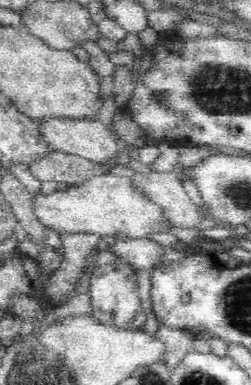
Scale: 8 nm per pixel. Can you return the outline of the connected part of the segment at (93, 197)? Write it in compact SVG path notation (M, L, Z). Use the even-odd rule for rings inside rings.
M99 174L69 185L66 190L50 194L37 192L31 198L34 218L44 227L57 232L59 237L78 235L81 232L103 236L148 238L154 233L169 234L171 223L161 215L163 209L151 203L142 192L135 190L130 177Z

